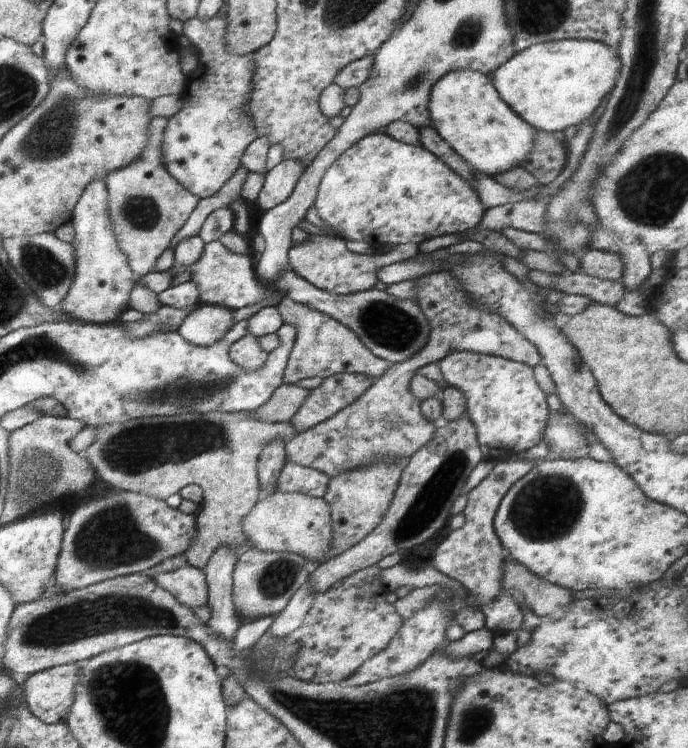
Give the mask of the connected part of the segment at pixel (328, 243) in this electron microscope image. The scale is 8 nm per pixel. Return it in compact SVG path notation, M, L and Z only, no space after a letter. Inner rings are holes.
M327 237L327 240L320 241L315 238L315 240L304 242L301 245L292 245L289 252L290 268L320 290L348 295L374 288L378 282L378 272L384 266L407 260L420 253L418 244L404 242L398 246L391 246L389 252L382 255L363 255L350 251L346 241L346 239L340 241Z

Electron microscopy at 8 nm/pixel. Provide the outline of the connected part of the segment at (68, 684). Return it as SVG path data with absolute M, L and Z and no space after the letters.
M81 664L58 665L20 678L24 704L44 724L66 723Z

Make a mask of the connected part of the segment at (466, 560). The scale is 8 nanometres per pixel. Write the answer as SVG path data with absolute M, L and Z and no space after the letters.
M518 455L506 458L506 460L498 460L488 476L468 493L468 503L462 511L465 518L464 526L450 532L444 538L436 548L430 563L442 574L446 574L448 578L458 580L467 592L478 600L478 608L480 608L486 620L484 626L494 634L496 632L505 634L514 632L518 647L529 643L531 632L523 627L523 612L520 604L512 596L502 594L504 548L500 538L497 538L496 532L494 532L494 517L500 501L510 490L510 487L527 472L530 472L534 465L534 462L518 458Z

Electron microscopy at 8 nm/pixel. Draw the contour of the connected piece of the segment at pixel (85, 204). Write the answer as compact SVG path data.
M104 179L92 181L73 208L71 224L75 234L72 240L76 270L74 280L60 307L70 318L81 323L104 325L119 322L122 312L129 309L130 294L136 284L136 275L130 269L126 254L118 250L113 224L109 217L108 191Z

